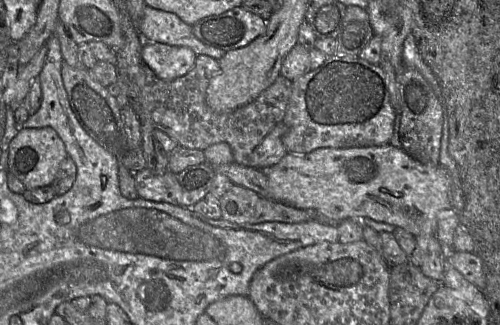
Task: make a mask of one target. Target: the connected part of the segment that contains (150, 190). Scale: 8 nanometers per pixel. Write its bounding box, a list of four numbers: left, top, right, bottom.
[135,168,181,205]

